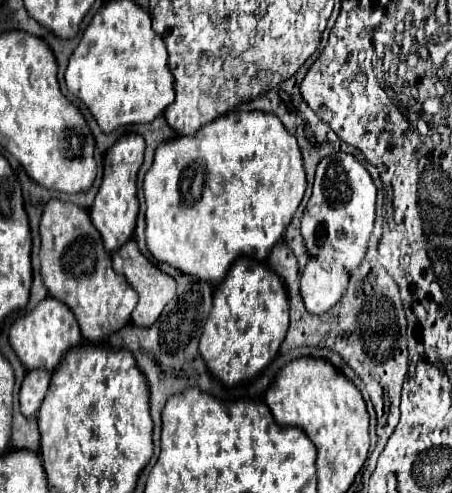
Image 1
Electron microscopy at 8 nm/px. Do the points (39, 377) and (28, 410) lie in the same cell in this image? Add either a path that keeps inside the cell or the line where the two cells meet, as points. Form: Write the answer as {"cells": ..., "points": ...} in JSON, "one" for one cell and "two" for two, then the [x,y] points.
{"cells":"one","points":[[40,394]]}

